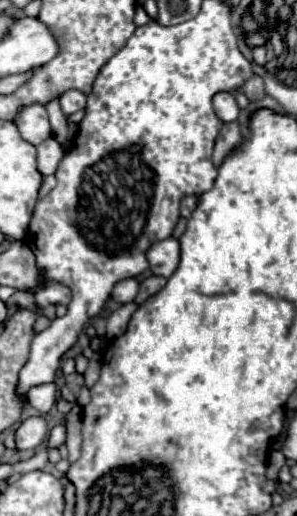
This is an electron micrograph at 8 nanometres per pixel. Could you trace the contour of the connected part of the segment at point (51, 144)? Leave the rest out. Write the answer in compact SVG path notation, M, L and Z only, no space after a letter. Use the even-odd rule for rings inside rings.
M50 137L50 139L42 141L36 149L38 149L38 171L42 175L52 175L64 157L62 147L58 145L58 141L54 137Z

